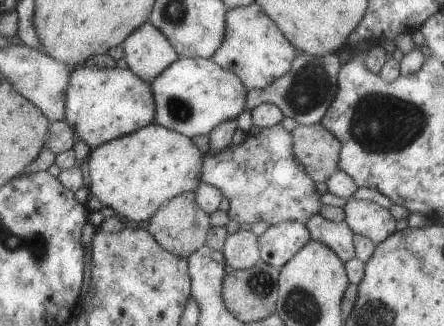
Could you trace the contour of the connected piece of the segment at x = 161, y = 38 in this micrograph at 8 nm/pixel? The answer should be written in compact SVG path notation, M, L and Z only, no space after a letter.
M149 21L130 32L121 46L128 69L147 84L179 58L166 36Z

